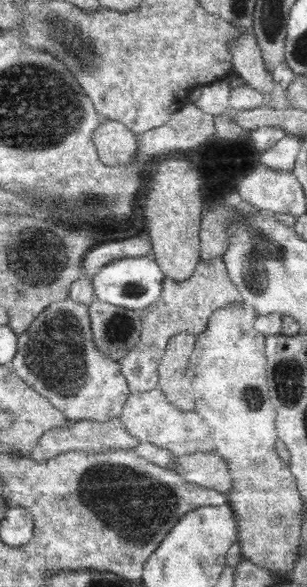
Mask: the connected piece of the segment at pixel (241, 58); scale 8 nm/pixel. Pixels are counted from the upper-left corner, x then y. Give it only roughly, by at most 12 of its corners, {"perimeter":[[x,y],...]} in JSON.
{"perimeter":[[255,35],[229,46],[233,66],[251,88],[269,97],[274,79]]}

